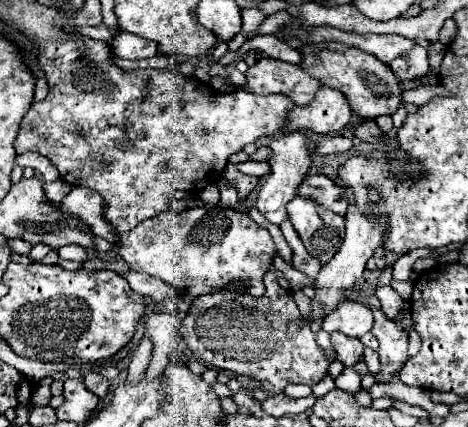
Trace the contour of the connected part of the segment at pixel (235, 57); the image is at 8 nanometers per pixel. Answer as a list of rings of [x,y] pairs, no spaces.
[[[257,35],[246,41],[237,51],[228,51],[228,53],[219,60],[219,63],[226,66],[234,61],[239,61],[244,59],[245,53],[252,50],[261,50],[264,55],[295,65],[299,65],[301,61],[301,55],[296,49],[292,49],[274,35]]]

